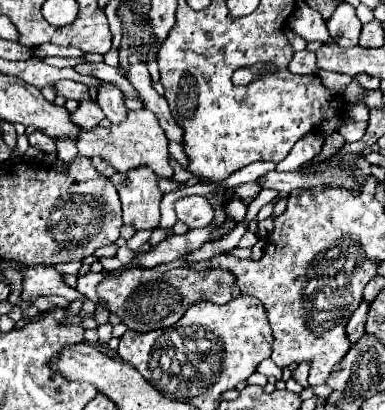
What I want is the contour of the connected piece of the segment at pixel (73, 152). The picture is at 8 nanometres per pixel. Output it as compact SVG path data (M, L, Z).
M55 139L57 143L57 155L61 161L71 161L75 159L79 153L77 153L77 147L75 147L75 141L71 139Z

